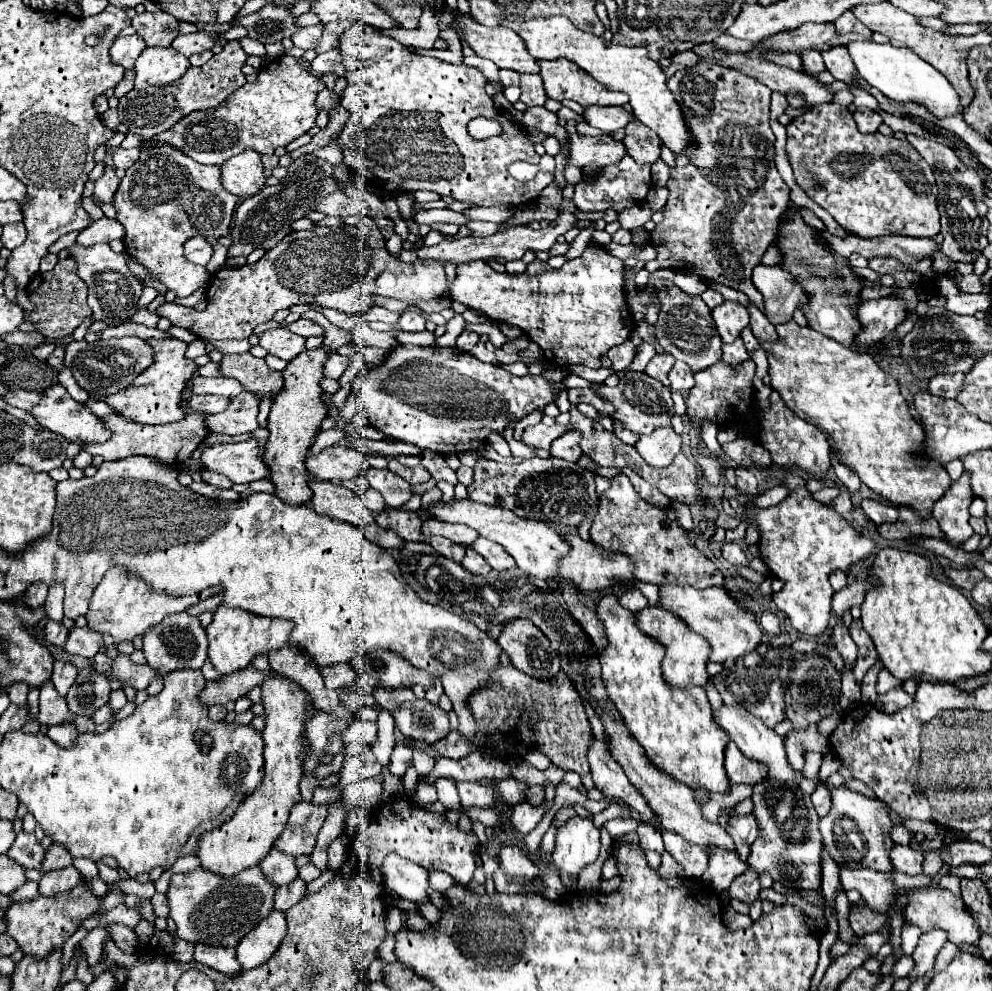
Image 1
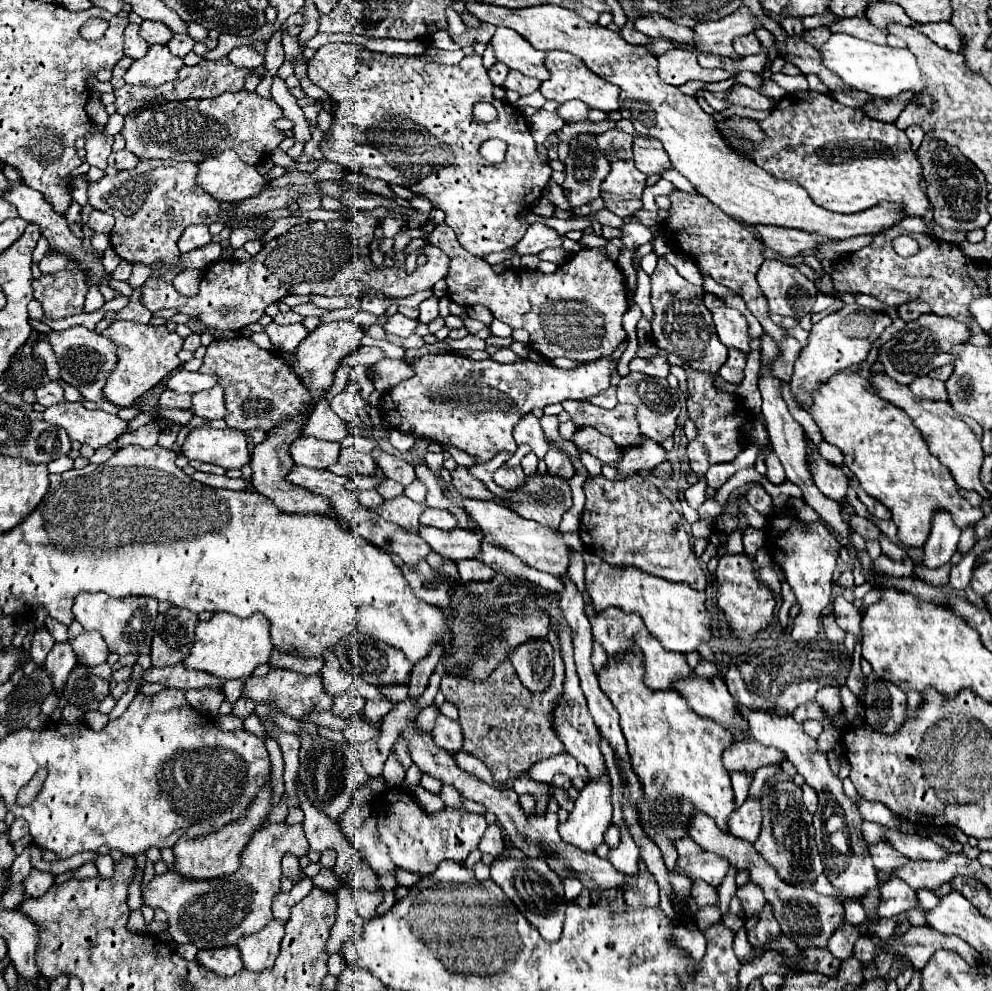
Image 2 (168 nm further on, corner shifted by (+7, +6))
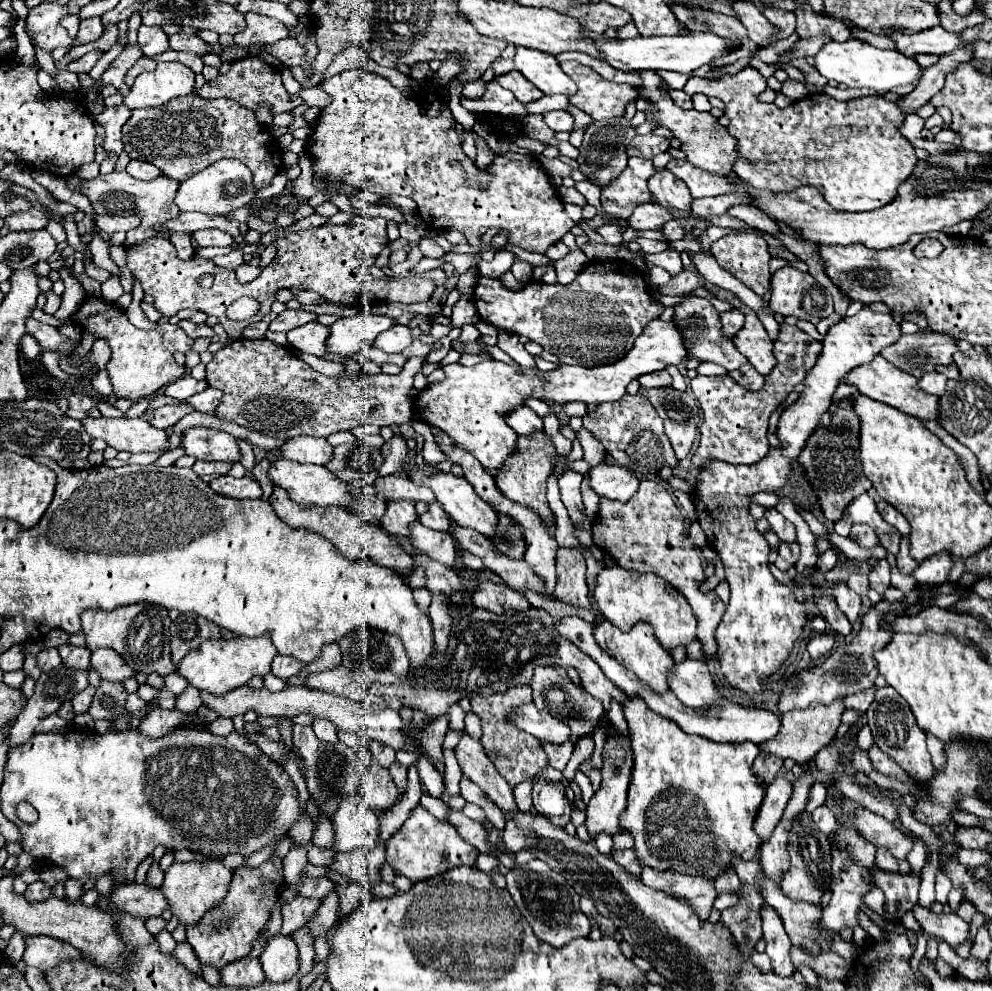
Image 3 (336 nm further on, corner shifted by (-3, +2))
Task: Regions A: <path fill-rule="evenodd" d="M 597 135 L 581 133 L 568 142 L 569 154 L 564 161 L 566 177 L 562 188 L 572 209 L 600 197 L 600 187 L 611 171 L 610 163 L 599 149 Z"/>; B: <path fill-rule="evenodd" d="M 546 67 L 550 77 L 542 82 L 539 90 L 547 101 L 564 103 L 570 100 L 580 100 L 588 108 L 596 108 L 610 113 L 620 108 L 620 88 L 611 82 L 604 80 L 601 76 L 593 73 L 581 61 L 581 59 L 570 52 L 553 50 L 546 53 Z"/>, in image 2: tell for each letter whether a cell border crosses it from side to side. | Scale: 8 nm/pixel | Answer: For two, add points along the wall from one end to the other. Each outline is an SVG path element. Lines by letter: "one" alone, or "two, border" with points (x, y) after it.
A: one
B: one

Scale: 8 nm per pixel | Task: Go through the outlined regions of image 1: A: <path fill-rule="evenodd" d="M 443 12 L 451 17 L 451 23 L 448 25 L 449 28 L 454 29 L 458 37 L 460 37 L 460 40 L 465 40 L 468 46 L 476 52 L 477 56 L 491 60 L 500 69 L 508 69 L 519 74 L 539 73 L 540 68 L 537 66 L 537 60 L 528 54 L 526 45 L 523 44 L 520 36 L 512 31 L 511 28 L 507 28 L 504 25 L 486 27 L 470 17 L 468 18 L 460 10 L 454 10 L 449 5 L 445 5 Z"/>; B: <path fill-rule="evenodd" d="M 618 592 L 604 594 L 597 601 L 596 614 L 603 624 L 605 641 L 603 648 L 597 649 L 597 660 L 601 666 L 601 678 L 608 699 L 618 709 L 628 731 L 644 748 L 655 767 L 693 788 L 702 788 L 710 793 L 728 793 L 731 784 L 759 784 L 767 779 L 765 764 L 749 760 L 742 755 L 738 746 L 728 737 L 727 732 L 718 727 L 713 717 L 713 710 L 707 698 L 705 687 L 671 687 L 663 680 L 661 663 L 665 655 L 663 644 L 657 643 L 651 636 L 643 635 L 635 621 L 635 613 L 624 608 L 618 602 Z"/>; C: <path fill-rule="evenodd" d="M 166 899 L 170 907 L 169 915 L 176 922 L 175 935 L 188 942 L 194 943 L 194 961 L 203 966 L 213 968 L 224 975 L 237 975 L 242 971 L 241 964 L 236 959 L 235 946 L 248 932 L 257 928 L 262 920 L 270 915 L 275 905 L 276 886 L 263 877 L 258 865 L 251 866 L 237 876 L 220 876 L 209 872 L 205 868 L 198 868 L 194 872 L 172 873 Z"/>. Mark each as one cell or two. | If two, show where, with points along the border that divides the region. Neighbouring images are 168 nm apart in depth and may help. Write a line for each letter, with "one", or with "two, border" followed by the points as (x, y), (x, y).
A: one
B: two, border (730, 738), (724, 749), (723, 767), (727, 779), (731, 783)
C: two, border (194, 943), (200, 942), (234, 947)

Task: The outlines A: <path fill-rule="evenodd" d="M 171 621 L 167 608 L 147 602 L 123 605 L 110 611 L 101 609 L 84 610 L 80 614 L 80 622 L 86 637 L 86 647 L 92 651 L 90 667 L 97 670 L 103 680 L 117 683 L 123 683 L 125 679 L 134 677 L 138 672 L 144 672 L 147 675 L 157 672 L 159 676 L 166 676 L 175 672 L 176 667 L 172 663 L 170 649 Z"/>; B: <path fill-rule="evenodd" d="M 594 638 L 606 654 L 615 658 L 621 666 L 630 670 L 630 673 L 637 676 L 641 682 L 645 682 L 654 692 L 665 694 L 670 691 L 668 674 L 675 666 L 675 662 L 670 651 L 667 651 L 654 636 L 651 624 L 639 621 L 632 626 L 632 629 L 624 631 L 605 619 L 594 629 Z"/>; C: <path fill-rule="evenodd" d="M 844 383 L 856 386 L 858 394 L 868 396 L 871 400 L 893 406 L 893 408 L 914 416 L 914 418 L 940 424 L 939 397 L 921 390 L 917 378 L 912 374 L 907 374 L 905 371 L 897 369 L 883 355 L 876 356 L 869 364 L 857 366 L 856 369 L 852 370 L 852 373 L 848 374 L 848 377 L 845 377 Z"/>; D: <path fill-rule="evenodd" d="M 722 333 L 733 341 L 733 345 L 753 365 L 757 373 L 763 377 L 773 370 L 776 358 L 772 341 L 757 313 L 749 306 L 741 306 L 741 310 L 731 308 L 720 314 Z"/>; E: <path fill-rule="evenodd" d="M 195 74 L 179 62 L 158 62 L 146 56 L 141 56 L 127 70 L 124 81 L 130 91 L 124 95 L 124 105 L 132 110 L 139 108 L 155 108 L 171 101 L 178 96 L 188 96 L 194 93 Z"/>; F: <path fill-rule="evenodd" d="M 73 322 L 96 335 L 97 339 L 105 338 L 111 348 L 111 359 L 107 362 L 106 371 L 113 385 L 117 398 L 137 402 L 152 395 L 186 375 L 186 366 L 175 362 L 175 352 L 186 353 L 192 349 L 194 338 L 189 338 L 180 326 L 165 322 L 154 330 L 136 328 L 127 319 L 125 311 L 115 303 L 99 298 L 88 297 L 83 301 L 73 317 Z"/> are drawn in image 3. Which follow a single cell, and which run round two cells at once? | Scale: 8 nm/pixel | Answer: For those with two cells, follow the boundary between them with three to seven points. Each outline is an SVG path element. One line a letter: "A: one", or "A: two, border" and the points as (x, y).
A: two, border (92, 651), (96, 647), (107, 646), (113, 649), (136, 672)
B: one
C: one
D: two, border (742, 310), (744, 319), (741, 326), (732, 336), (732, 339)
E: two, border (156, 63), (153, 69), (143, 71), (129, 86)
F: one

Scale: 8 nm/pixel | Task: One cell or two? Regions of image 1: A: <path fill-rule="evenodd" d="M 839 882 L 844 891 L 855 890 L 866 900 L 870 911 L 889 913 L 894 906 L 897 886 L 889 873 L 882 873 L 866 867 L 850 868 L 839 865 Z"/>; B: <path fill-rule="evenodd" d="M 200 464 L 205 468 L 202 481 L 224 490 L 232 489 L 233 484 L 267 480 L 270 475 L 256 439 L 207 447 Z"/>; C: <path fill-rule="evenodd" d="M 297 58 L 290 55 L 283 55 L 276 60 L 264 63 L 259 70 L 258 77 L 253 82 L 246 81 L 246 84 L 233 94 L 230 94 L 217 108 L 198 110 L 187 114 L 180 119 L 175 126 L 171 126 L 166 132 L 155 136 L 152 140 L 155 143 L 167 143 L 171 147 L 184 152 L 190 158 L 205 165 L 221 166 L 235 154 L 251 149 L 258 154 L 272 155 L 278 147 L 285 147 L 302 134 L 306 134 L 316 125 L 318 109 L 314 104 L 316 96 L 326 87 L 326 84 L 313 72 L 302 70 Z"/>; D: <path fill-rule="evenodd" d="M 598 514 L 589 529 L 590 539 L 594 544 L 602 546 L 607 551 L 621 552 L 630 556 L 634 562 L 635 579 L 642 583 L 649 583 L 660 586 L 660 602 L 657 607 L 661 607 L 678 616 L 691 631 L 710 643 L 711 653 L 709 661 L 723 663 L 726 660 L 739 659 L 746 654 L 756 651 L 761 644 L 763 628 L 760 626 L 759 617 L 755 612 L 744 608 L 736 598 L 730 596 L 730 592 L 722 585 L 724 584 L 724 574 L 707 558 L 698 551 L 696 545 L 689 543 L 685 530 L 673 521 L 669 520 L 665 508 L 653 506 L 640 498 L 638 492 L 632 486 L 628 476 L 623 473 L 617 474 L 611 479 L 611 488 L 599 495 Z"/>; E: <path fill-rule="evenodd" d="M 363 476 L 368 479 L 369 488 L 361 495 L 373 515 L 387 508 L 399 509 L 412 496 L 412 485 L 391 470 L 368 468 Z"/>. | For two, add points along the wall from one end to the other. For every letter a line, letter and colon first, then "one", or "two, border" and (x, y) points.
A: one
B: two, border (205, 469), (221, 473), (233, 483)
C: one
D: two, border (660, 586), (663, 584), (681, 584), (699, 588), (714, 585), (722, 586)
E: two, border (369, 487), (373, 487), (381, 495), (388, 507)

